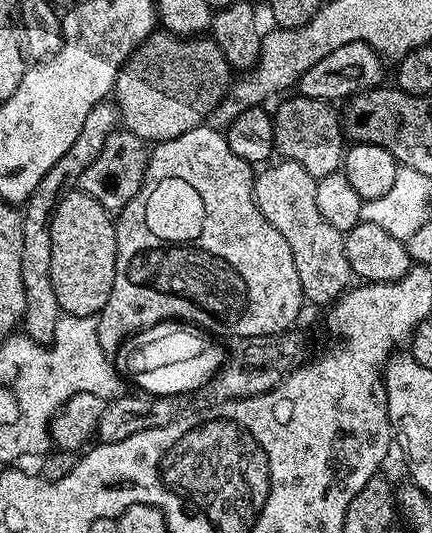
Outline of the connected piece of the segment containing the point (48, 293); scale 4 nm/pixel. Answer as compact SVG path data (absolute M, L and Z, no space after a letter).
M106 100L95 104L87 115L75 144L55 160L55 164L47 171L47 176L39 180L35 192L31 192L28 202L23 206L23 292L25 293L25 317L23 319L23 333L31 340L42 344L53 341L55 328L63 316L59 300L55 300L55 288L51 288L51 228L49 221L53 218L53 211L57 209L62 198L80 183L83 172L99 156L103 144L107 144L107 136L111 136L118 129L119 115L117 107L112 101Z

